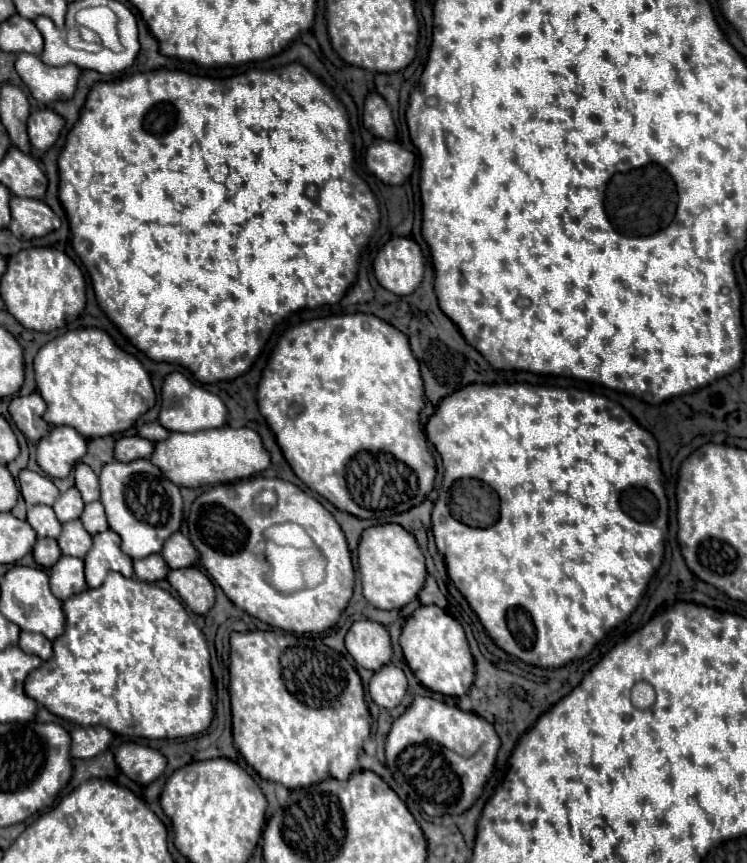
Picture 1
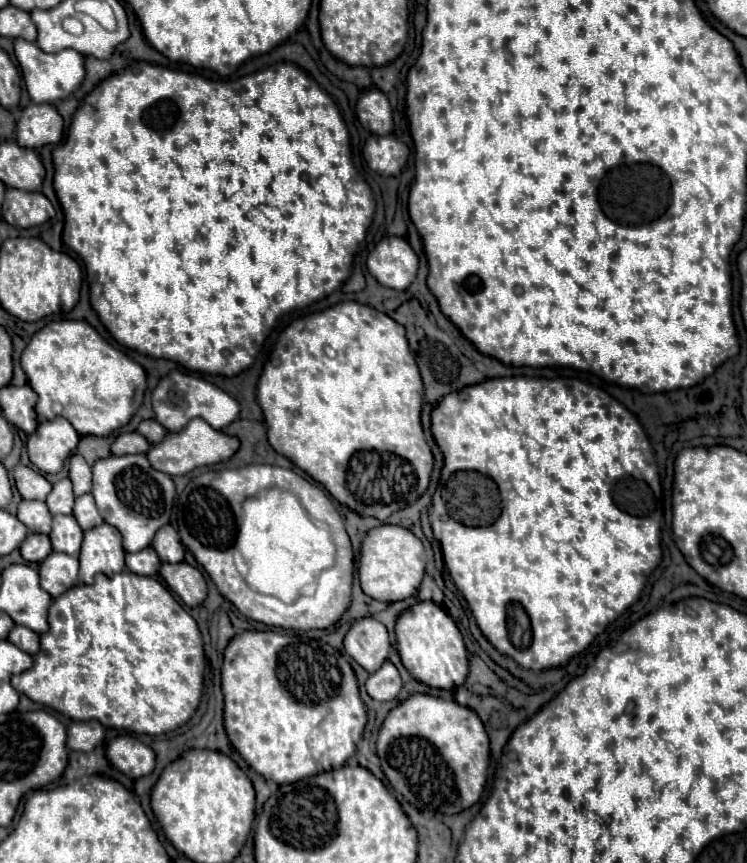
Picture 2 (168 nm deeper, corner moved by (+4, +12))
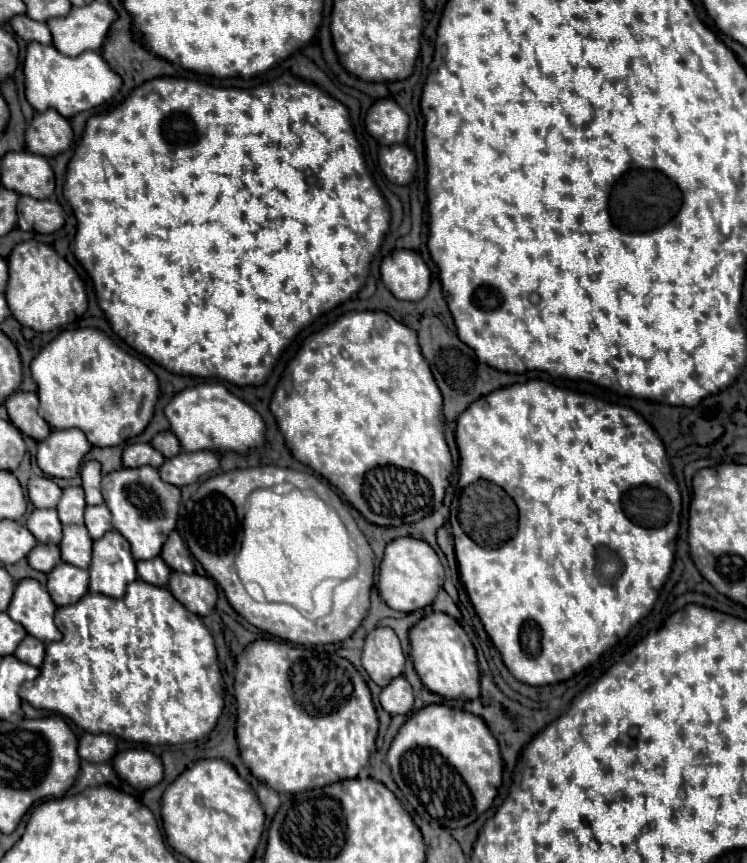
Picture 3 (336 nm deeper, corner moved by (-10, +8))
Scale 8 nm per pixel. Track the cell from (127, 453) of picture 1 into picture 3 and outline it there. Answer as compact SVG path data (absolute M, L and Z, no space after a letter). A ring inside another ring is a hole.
M132 443L124 449L124 467L140 467L140 465L152 465L160 467L164 463L164 455L156 451L150 443Z

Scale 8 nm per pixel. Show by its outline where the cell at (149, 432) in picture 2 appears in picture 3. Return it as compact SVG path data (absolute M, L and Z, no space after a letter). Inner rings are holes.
M162 431L158 435L154 435L152 445L164 455L164 457L174 457L180 453L180 441L176 439L176 435L172 435L172 431Z

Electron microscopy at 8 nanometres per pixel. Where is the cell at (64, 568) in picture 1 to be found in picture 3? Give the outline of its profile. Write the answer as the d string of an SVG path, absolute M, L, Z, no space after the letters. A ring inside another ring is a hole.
M60 563L48 573L48 593L56 605L72 605L88 591L90 573L76 565Z

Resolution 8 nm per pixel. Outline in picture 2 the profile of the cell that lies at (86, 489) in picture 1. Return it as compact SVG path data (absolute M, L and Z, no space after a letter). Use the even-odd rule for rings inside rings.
M80 455L70 457L70 481L74 483L76 497L92 491L92 469Z

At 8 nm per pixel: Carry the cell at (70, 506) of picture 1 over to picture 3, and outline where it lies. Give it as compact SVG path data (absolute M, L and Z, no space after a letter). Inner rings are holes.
M66 487L62 493L62 499L58 503L60 521L64 525L68 525L68 523L82 525L84 523L84 509L86 509L84 489L82 487Z

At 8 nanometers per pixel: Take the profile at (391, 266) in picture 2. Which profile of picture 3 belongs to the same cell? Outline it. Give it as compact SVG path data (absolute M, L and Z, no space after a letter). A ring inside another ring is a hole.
M396 249L380 265L384 285L404 301L420 301L430 289L430 269L422 255L410 249Z

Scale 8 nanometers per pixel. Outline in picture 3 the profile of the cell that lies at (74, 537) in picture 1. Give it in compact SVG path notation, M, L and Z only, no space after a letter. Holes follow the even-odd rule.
M68 525L64 527L64 539L60 543L62 561L86 569L92 557L92 539L84 525Z

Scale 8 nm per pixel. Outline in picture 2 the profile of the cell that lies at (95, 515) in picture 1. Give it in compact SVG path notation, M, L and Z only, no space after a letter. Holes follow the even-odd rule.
M86 493L86 495L76 499L76 503L74 503L74 517L76 517L78 525L82 527L82 531L88 531L88 529L104 523L104 519L100 517L100 513L96 509L94 497L90 493Z

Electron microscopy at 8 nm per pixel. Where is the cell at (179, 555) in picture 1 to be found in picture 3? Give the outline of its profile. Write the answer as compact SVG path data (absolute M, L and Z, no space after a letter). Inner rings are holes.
M172 531L162 547L162 559L168 563L172 571L182 571L182 573L194 573L194 559L180 539L178 531Z

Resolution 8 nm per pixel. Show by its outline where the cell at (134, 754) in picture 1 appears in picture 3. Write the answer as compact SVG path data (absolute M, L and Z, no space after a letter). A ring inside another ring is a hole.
M126 749L114 757L112 767L138 791L158 785L164 777L162 761L148 749Z

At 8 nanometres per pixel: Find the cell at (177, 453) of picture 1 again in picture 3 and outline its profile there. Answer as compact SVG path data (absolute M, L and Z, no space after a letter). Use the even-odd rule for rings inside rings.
M180 451L180 455L166 459L158 471L162 481L182 487L198 481L202 475L214 471L216 467L218 467L216 451L194 451L194 453Z

